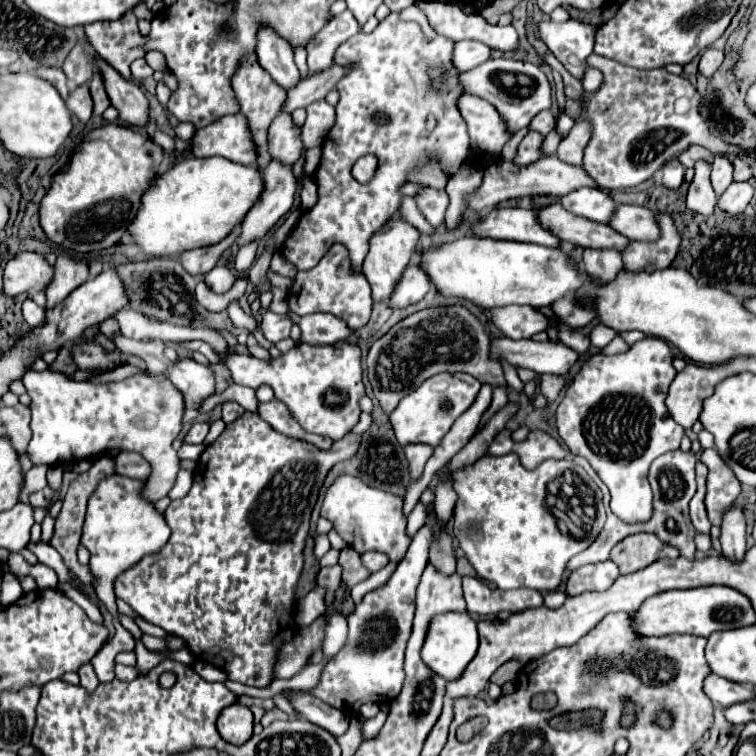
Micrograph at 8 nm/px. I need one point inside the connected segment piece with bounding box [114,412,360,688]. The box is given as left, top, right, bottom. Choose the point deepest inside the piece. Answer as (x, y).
(226, 581)

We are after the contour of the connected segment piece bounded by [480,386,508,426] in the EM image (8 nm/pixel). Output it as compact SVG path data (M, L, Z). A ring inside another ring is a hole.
M496 386L496 388L494 388L494 398L492 398L492 404L490 404L492 408L488 408L488 410L486 410L486 414L484 414L484 418L482 418L482 424L480 424L480 426L484 426L484 424L488 422L488 418L490 418L496 410L500 410L506 402L508 402L506 386L504 386L504 388L502 388L502 386Z

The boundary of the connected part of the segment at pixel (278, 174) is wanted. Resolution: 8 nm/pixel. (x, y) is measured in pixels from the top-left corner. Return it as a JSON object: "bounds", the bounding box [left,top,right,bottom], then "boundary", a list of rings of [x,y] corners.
{"bounds":[238,160,298,246],"boundary":[[[270,160],[266,166],[266,192],[262,200],[252,208],[250,216],[242,222],[242,234],[238,238],[238,246],[244,246],[252,240],[262,240],[266,232],[292,208],[294,196],[298,192],[298,178],[290,164],[282,164],[280,160]]]}

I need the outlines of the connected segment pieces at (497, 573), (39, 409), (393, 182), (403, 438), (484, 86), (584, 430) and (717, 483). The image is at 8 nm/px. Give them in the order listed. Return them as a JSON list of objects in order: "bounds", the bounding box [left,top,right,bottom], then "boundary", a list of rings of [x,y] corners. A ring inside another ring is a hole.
[{"bounds":[452,452,606,590],"boundary":[[[512,452],[504,456],[486,454],[474,464],[458,468],[452,474],[452,488],[458,494],[458,502],[454,506],[454,536],[458,538],[460,548],[478,576],[496,584],[500,590],[556,590],[562,582],[566,562],[574,554],[586,550],[596,540],[606,522],[600,488],[592,482],[584,468],[574,464],[572,458],[548,458],[534,470],[526,470]]]},{"bounds":[24,370,184,500],"boundary":[[[52,370],[44,372],[26,372],[24,386],[28,396],[32,398],[30,410],[32,410],[32,440],[28,446],[28,456],[32,464],[62,464],[62,462],[78,462],[92,454],[100,454],[104,450],[130,450],[142,454],[150,466],[150,500],[160,500],[168,496],[176,482],[176,474],[180,472],[180,458],[176,456],[176,450],[172,448],[174,438],[182,430],[182,412],[184,412],[184,398],[174,384],[166,380],[166,376],[132,376],[130,380],[124,380],[122,384],[90,384],[90,382],[74,382],[68,380],[66,374],[58,374]]]},{"bounds":[282,4,474,270],"boundary":[[[412,4],[412,6],[408,6],[408,8],[404,8],[404,10],[400,10],[400,12],[390,12],[390,14],[376,26],[376,30],[374,30],[372,34],[358,32],[354,38],[346,40],[346,44],[342,44],[342,46],[338,48],[338,52],[336,52],[336,56],[334,56],[334,62],[338,62],[338,64],[354,64],[354,70],[352,70],[348,76],[344,76],[342,82],[338,82],[340,98],[338,106],[335,107],[336,122],[334,122],[334,126],[330,128],[330,132],[328,132],[328,136],[326,136],[326,140],[324,140],[324,146],[322,146],[322,162],[320,162],[318,174],[316,174],[316,182],[318,182],[318,204],[316,204],[312,210],[308,210],[308,212],[302,214],[298,226],[294,228],[294,232],[290,234],[290,238],[288,238],[288,240],[284,242],[284,246],[282,246],[282,256],[284,256],[286,260],[290,260],[298,270],[310,270],[310,268],[314,268],[314,266],[322,260],[322,256],[326,254],[326,250],[328,250],[332,244],[336,244],[336,242],[344,244],[344,246],[350,250],[350,260],[352,260],[352,264],[354,264],[356,268],[362,266],[362,262],[364,262],[366,254],[368,254],[368,242],[370,242],[372,234],[378,232],[392,216],[398,214],[400,204],[402,204],[402,198],[404,198],[404,194],[402,194],[400,188],[408,182],[408,178],[410,178],[412,172],[420,170],[420,168],[426,164],[426,160],[430,160],[430,158],[434,158],[434,160],[440,164],[442,172],[444,172],[448,178],[454,176],[454,174],[458,174],[462,168],[470,166],[470,160],[474,158],[474,150],[472,150],[472,146],[470,146],[466,122],[460,118],[460,112],[458,112],[458,108],[456,108],[456,100],[458,100],[458,96],[462,96],[462,92],[458,92],[458,88],[454,88],[454,76],[458,76],[458,70],[452,68],[452,64],[450,64],[452,46],[454,46],[454,42],[452,42],[450,38],[440,36],[440,34],[430,26],[426,14],[424,14],[416,4]],[[374,112],[384,112],[384,114],[388,114],[390,122],[384,124],[384,126],[374,124],[374,122],[372,122]],[[362,154],[376,154],[378,160],[380,160],[380,166],[378,166],[378,170],[376,170],[376,176],[374,176],[372,182],[368,182],[368,184],[356,182],[356,180],[352,178],[352,174],[350,174],[354,162],[356,162],[358,156],[362,156]]]},{"bounds":[390,372,482,448],"boundary":[[[464,372],[438,374],[430,380],[426,380],[418,390],[414,390],[406,398],[402,398],[398,408],[390,414],[390,422],[392,422],[398,442],[402,446],[422,442],[422,444],[436,448],[440,444],[440,440],[444,438],[444,434],[454,424],[454,420],[472,406],[480,386],[482,384],[478,384],[478,380],[474,380],[474,376],[464,374]],[[464,380],[472,380],[472,384],[464,382]]]},{"bounds":[458,58,552,134],"boundary":[[[490,58],[478,68],[472,68],[460,74],[458,84],[466,94],[474,94],[488,100],[506,122],[506,128],[510,130],[510,134],[516,134],[520,128],[528,126],[528,122],[540,110],[546,110],[552,104],[552,92],[550,92],[550,84],[546,76],[542,74],[538,66],[524,60],[512,60],[512,58],[492,60]]]},{"bounds":[556,336,684,522],"boundary":[[[646,336],[624,354],[596,354],[574,376],[564,400],[556,410],[560,438],[566,442],[572,454],[584,456],[590,462],[590,466],[610,490],[612,512],[626,522],[644,522],[652,516],[652,490],[648,484],[648,468],[654,458],[674,448],[680,448],[680,440],[684,436],[684,428],[676,424],[672,416],[668,416],[668,412],[664,410],[668,386],[676,376],[672,360],[674,356],[670,346],[664,340],[652,336]]]},{"bounds":[700,450,740,522],"boundary":[[[704,450],[700,460],[708,466],[708,492],[704,500],[706,512],[710,522],[720,522],[724,508],[728,508],[740,494],[740,482],[716,450]]]}]

